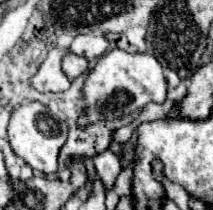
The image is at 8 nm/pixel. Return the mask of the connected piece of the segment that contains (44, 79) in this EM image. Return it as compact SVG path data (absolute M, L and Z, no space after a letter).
M54 47L48 53L46 61L38 69L38 73L32 77L34 89L38 89L40 93L62 93L72 85L60 65L60 61L66 53L68 53L68 49L64 49L64 47Z

